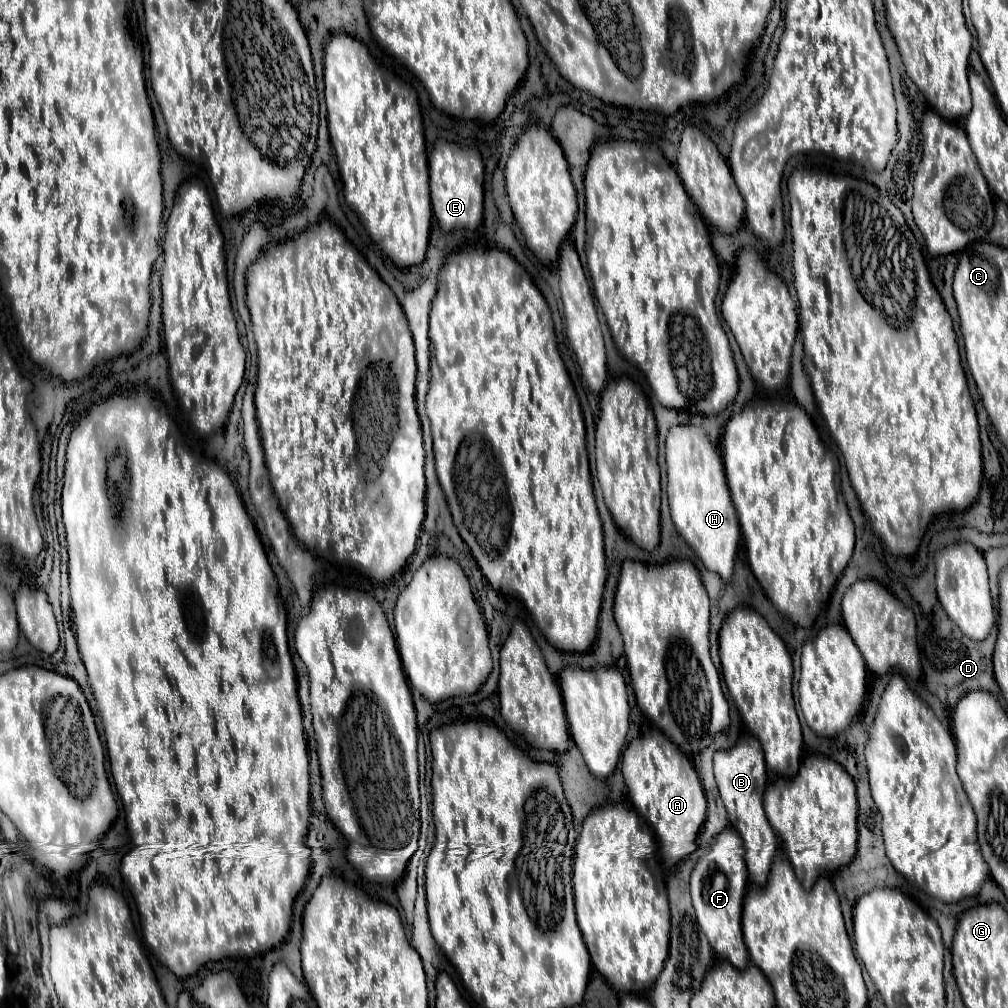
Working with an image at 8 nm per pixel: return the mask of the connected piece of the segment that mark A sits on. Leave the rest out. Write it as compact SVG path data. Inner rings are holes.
M653 729L635 739L623 753L623 777L631 803L645 817L657 835L659 855L667 865L675 865L697 849L697 833L705 823L707 803L699 777L689 759L661 731Z

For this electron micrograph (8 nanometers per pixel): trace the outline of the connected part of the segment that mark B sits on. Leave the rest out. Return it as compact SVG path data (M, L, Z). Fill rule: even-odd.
M745 733L737 741L735 747L715 753L713 767L715 767L719 795L721 795L725 809L727 809L727 815L729 815L729 823L731 823L731 827L737 829L737 833L743 839L749 881L753 885L765 885L765 881L769 877L771 863L773 863L773 855L777 849L777 837L775 837L773 829L765 817L765 811L763 811L763 791L767 785L763 749L753 735Z

